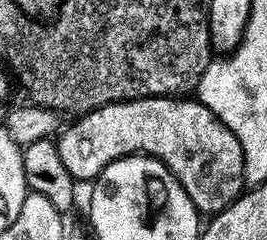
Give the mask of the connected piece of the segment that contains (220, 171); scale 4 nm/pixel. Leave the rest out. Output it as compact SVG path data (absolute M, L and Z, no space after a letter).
M192 97L136 98L127 102L112 102L107 106L100 106L87 114L80 115L76 120L70 122L73 123L62 132L61 138L59 134L56 144L63 165L67 167L67 172L71 172L71 176L78 183L85 181L88 183L90 180L97 179L103 172L103 168L107 168L107 164L111 164L115 160L132 154L150 154L153 158L159 159L179 180L183 192L187 192L198 215L212 216L219 213L220 210L225 210L236 198L241 197L246 189L243 176L245 167L243 148L239 144L235 132L231 132L231 128L227 128L227 124L223 124L223 120L219 120L219 116L215 116L215 112L211 112L211 108L207 108L202 102L198 102Z

